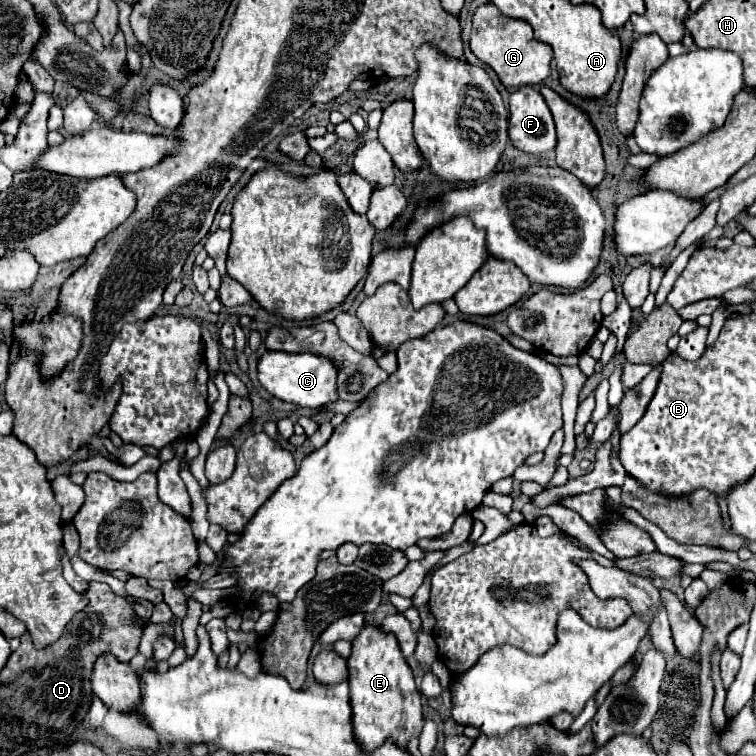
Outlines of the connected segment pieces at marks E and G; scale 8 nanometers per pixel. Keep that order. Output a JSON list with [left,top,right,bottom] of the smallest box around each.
[[349,624,423,750],[471,2,553,88]]

